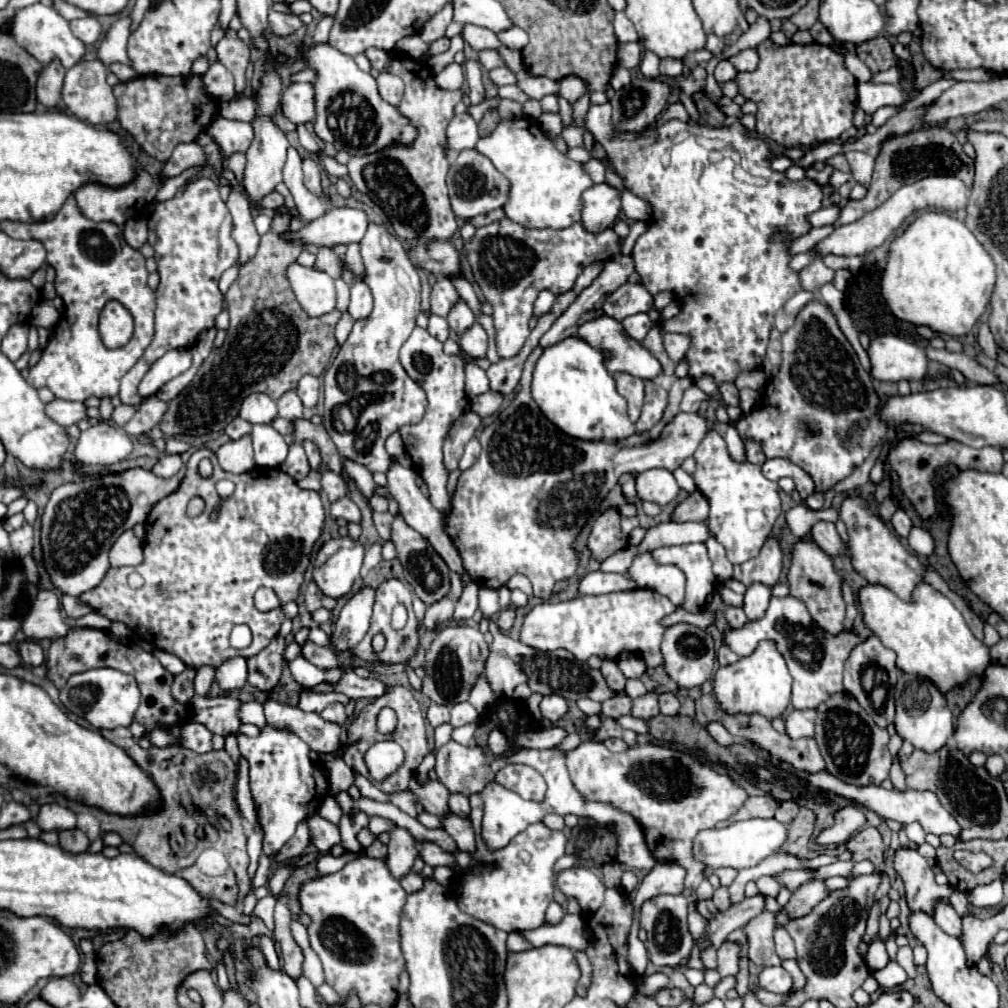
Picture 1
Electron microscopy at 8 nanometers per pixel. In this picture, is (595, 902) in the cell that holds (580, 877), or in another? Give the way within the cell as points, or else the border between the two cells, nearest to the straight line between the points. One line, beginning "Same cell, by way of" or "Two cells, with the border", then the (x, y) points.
Same cell, by way of (598, 899)

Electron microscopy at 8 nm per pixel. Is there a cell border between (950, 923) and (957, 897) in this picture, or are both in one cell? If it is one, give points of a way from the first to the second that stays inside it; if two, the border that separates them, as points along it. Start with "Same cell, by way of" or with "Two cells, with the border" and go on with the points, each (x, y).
Two cells, with the border (949, 898), (951, 905), (955, 908), (955, 911), (962, 918)

